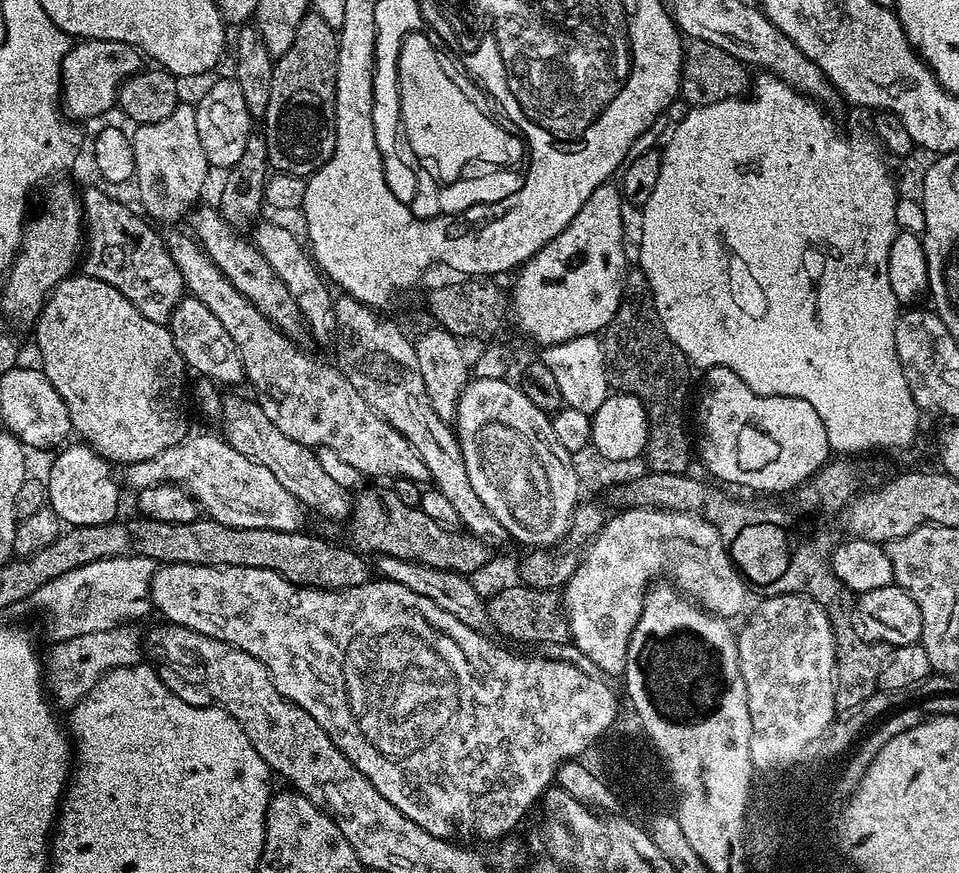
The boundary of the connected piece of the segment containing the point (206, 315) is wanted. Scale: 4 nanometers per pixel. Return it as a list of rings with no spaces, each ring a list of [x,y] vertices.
[[[185,295],[176,305],[166,327],[172,331],[174,346],[178,346],[185,365],[191,371],[193,368],[194,371],[201,372],[198,373],[201,377],[220,386],[236,384],[239,380],[245,379],[244,367],[230,334],[222,330],[222,322],[218,322],[218,318],[214,318],[214,314],[210,314],[210,310],[202,306],[202,302],[198,302],[190,295]]]

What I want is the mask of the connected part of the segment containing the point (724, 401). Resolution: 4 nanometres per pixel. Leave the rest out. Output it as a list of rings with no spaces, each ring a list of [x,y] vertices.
[[[709,368],[706,376],[708,389],[700,400],[698,456],[704,459],[709,477],[717,476],[712,478],[725,480],[720,481],[725,485],[741,484],[756,492],[788,494],[828,463],[826,426],[822,426],[822,418],[818,418],[810,402],[758,394],[734,370]]]

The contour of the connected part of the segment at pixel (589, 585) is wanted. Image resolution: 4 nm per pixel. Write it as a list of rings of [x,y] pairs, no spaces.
[[[625,508],[617,511],[615,514],[617,516],[614,517],[613,520],[612,517],[605,519],[603,530],[596,535],[591,544],[588,545],[584,555],[580,557],[580,565],[572,571],[572,576],[562,589],[562,599],[564,601],[564,610],[568,613],[568,630],[571,643],[575,644],[578,650],[582,650],[582,654],[586,654],[586,658],[590,658],[590,662],[594,662],[601,673],[603,671],[609,672],[610,675],[619,677],[624,670],[628,638],[633,635],[634,629],[640,623],[640,611],[644,605],[644,594],[653,578],[663,577],[660,575],[665,572],[665,574],[669,576],[665,577],[667,577],[683,595],[699,604],[704,611],[711,612],[712,615],[721,618],[733,618],[732,616],[738,615],[740,611],[742,611],[741,613],[745,611],[744,588],[746,589],[746,581],[744,577],[740,575],[740,571],[736,569],[732,559],[728,557],[728,550],[724,547],[724,543],[716,527],[710,522],[703,520],[701,516],[695,516],[689,512],[665,512],[663,508]]]

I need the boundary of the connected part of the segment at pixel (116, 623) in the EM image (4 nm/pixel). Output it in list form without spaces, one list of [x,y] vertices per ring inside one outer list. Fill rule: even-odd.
[[[115,556],[113,560],[75,568],[43,584],[36,591],[34,600],[48,615],[51,639],[59,642],[82,634],[98,634],[98,630],[118,628],[129,622],[140,622],[136,620],[154,608],[150,591],[157,567],[157,561],[145,556]]]

